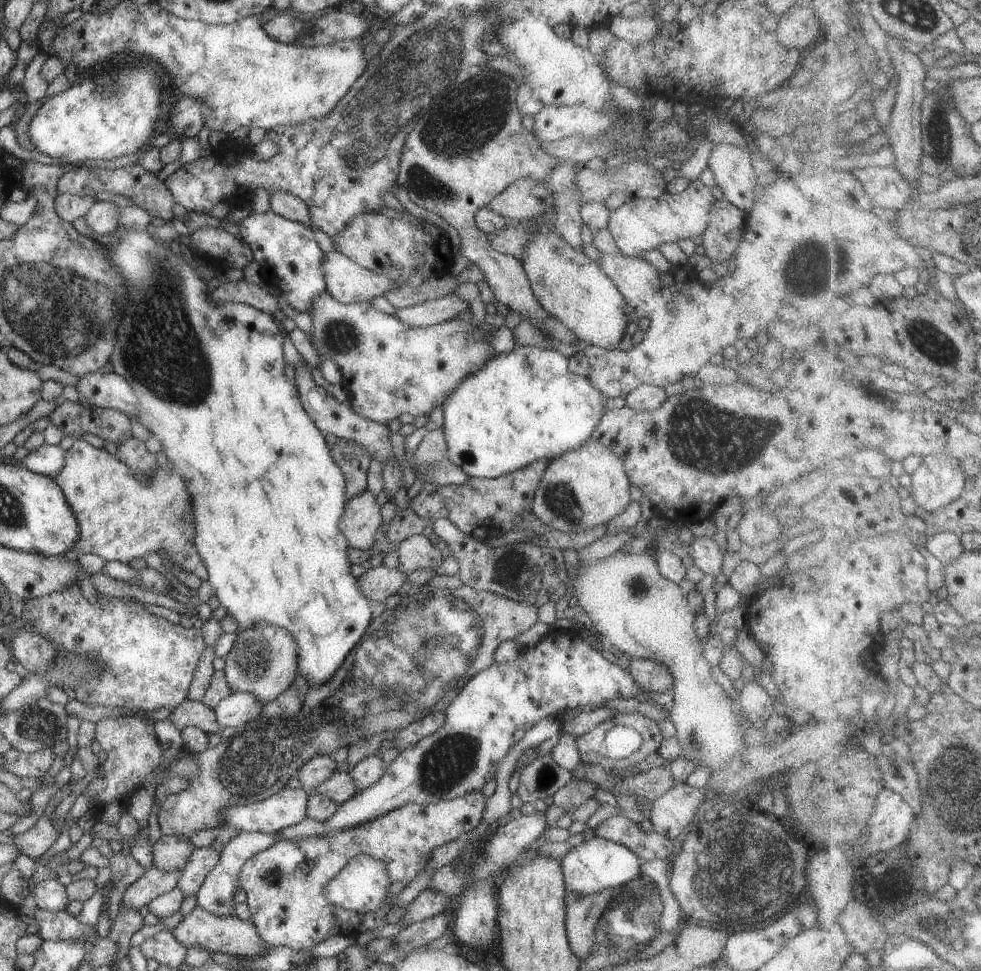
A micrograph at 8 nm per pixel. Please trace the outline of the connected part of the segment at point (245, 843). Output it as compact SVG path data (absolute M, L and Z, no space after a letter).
M242 831L240 835L231 838L223 846L218 864L206 875L202 886L198 889L196 894L197 905L215 915L234 915L236 903L234 902L233 894L239 886L240 869L251 856L278 842L278 836L279 832Z

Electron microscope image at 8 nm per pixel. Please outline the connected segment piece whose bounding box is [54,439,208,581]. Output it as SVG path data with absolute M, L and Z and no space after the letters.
M76 439L73 445L65 451L65 463L55 476L56 484L65 494L75 519L78 521L78 540L70 548L70 556L80 553L93 553L106 561L118 561L130 564L135 558L145 558L148 552L164 552L169 561L174 561L178 568L198 576L202 581L208 579L208 570L198 553L195 544L196 520L192 509L192 498L186 492L184 478L176 470L167 466L157 465L155 472L146 480L134 476L134 472L118 460L114 454L109 454L105 448L94 448L84 439Z

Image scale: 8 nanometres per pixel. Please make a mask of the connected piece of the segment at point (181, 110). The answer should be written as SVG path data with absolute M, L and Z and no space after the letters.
M182 97L169 112L170 134L176 138L195 137L204 127L203 102L194 97Z

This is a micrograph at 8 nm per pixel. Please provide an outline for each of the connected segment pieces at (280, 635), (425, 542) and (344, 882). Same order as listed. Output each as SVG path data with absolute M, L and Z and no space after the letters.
M258 624L256 628L238 631L234 648L224 660L226 667L223 671L231 692L248 692L264 704L276 700L282 692L286 692L298 674L294 638L290 636L290 632L282 632L282 628L268 624Z
M420 532L402 540L398 551L398 570L412 573L420 568L436 571L444 561L446 551L441 551L433 546L428 539L428 534Z
M358 853L329 883L325 884L323 895L334 906L359 913L373 913L387 900L390 886L387 864L367 854Z

